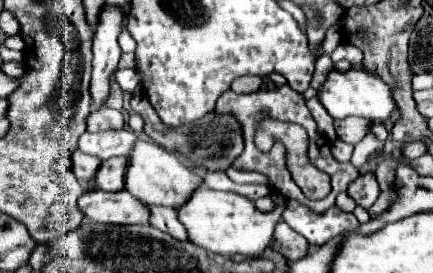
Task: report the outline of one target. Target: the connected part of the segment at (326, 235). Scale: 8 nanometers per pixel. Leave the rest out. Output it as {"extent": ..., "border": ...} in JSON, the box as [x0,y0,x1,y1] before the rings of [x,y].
{"extent":[283,201,359,247],"border":[[[287,201],[283,219],[289,223],[289,227],[301,233],[311,243],[311,247],[321,247],[325,241],[359,225],[353,213],[345,213],[339,207],[331,207],[319,215],[297,201]]]}

